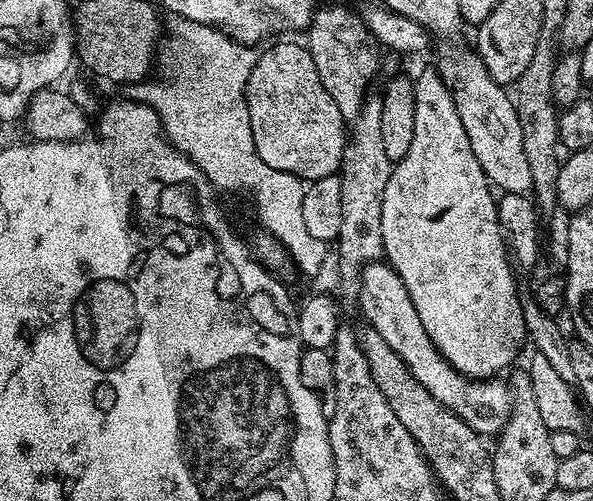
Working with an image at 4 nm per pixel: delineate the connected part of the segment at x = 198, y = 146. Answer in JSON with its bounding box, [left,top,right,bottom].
[131,19,327,275]

